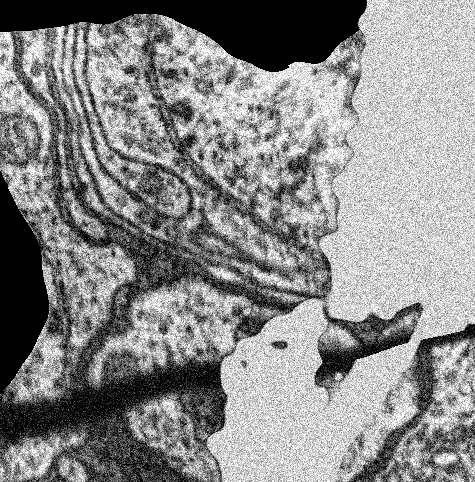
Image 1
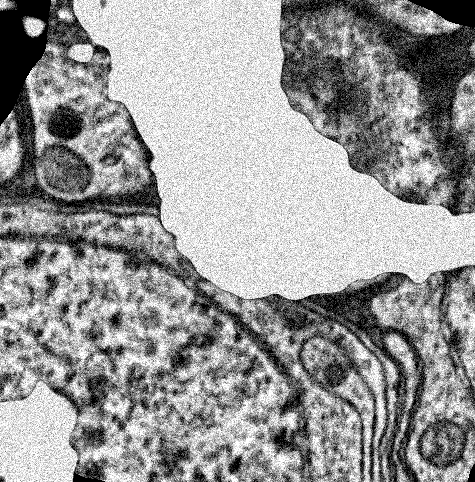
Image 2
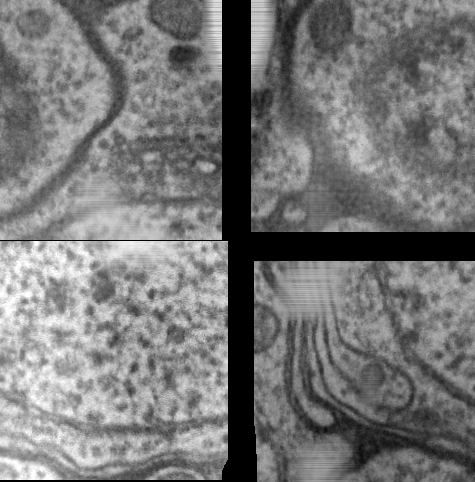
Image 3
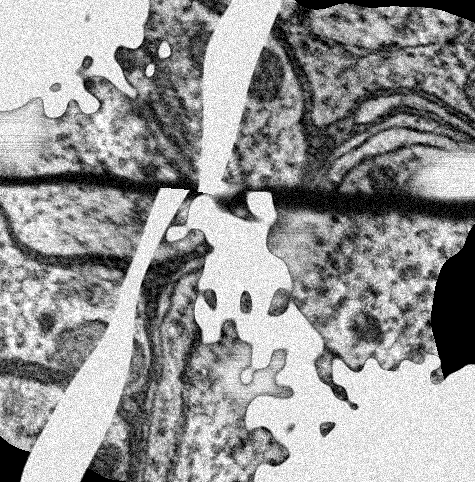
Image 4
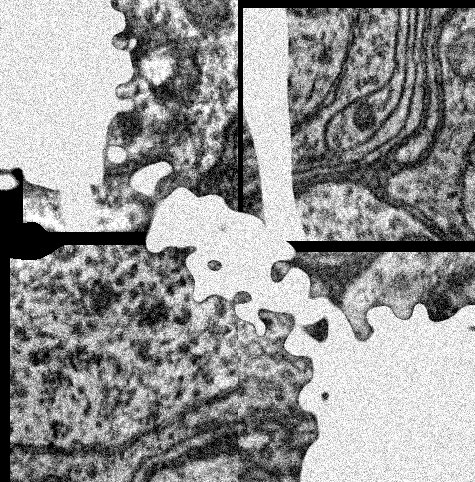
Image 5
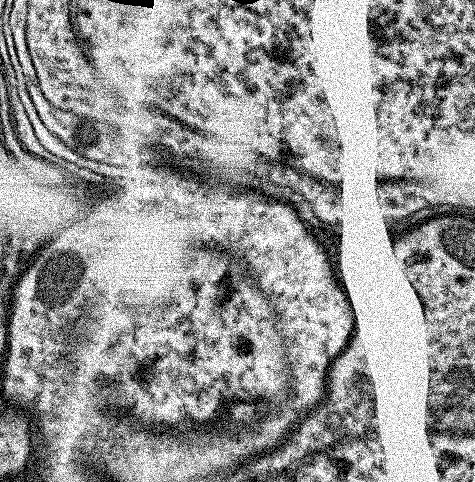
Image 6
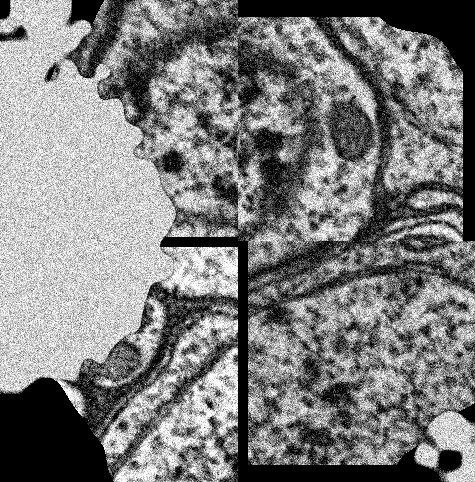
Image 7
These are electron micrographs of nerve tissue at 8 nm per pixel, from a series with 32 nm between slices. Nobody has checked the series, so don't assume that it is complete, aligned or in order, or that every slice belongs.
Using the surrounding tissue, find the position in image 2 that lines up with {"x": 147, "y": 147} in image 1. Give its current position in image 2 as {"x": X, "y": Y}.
{"x": 327, "y": 410}

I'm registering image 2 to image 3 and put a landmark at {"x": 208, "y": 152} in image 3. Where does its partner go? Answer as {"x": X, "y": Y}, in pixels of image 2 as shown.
{"x": 61, "y": 27}

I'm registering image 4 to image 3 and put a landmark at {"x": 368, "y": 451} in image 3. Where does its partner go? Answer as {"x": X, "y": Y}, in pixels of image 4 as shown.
{"x": 310, "y": 142}

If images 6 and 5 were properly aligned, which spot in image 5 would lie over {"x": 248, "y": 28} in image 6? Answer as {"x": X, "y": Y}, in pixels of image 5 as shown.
{"x": 182, "y": 287}

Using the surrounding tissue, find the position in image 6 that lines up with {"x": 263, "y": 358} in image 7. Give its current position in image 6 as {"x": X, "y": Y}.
{"x": 321, "y": 130}

